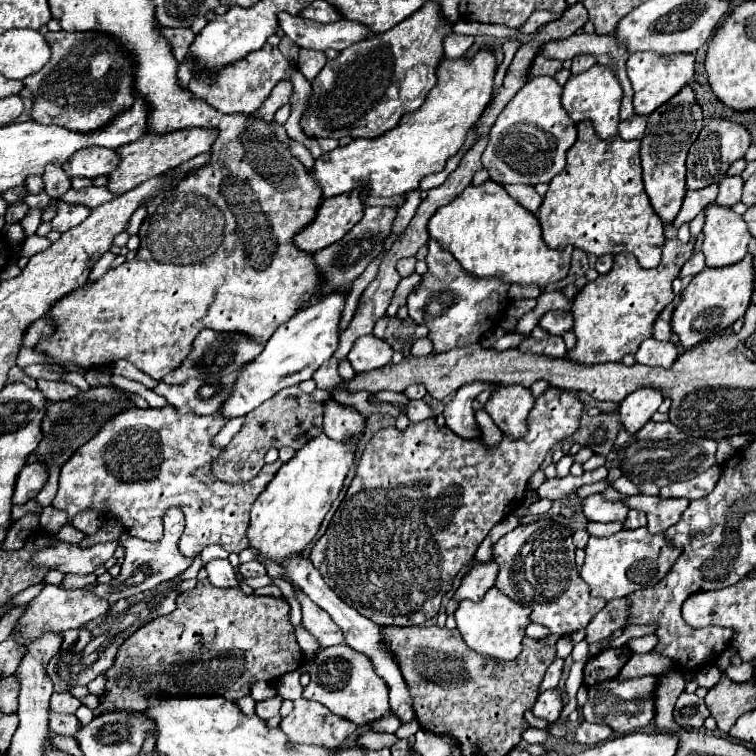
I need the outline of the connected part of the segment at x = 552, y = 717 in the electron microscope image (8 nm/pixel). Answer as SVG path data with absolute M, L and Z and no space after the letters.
M552 689L552 691L544 691L538 695L538 701L534 703L532 713L534 713L534 717L544 719L544 721L548 721L548 725L552 725L558 721L562 707L564 705L562 705L560 693L556 689Z

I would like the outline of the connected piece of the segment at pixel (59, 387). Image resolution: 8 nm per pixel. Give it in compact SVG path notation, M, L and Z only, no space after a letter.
M38 379L38 389L44 393L46 399L50 401L62 401L70 399L78 393L78 389L66 381L48 381L48 379Z

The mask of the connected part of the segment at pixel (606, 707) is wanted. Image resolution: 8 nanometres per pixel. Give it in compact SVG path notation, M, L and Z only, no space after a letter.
M654 677L632 679L626 683L618 683L616 679L598 683L588 689L588 703L584 705L584 717L590 723L604 723L612 727L616 733L634 733L644 729L654 717Z

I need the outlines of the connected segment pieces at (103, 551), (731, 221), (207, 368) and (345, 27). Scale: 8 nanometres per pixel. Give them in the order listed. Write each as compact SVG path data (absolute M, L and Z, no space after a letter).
M56 543L54 547L40 549L34 557L34 565L44 565L48 569L58 569L62 573L76 573L76 575L90 575L98 567L102 567L116 551L118 543L98 543L88 549L68 545L68 543Z
M712 201L704 207L704 243L702 243L702 253L706 257L708 267L724 267L738 263L746 255L746 247L750 241L750 231L742 219L732 207L722 207L720 203Z
M202 329L192 343L190 355L182 361L182 365L178 369L170 371L162 381L170 383L170 385L180 385L180 383L186 383L188 379L206 379L206 375L210 375L210 379L214 379L214 375L228 375L236 367L250 363L250 359L254 359L254 355L258 355L258 351L262 351L262 343L250 339L250 335L216 333L210 329Z
M280 13L278 23L282 31L298 45L304 49L314 49L314 51L326 51L326 49L336 49L344 51L346 47L366 39L372 35L372 31L356 21L336 21L336 23L318 23L302 17L294 17L290 13Z

